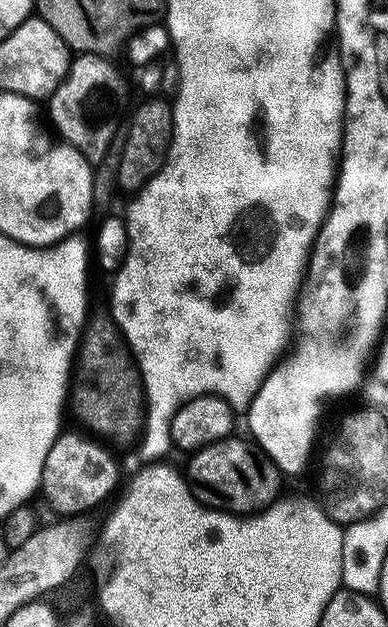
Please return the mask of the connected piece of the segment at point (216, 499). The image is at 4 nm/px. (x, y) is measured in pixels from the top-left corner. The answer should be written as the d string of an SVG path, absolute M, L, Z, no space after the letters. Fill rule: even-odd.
M250 439L218 440L209 446L190 453L191 460L185 467L191 493L206 504L208 508L217 508L232 514L254 514L276 503L280 499L279 468Z

